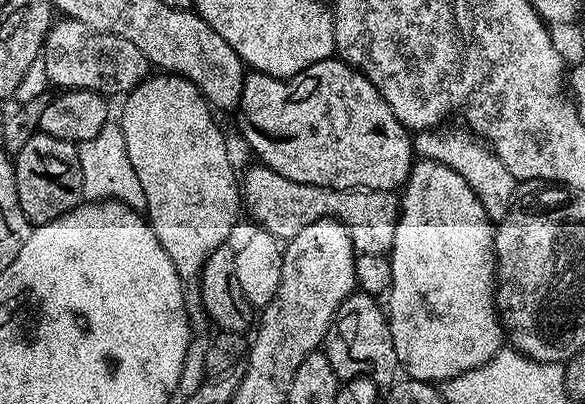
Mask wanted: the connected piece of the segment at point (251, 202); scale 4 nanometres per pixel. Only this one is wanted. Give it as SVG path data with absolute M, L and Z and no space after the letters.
M255 166L242 176L242 204L257 220L263 231L274 234L277 240L292 240L306 226L319 220L339 220L348 228L352 245L359 255L391 253L398 215L398 200L391 192L365 188L323 188L302 182L290 182L273 168Z

